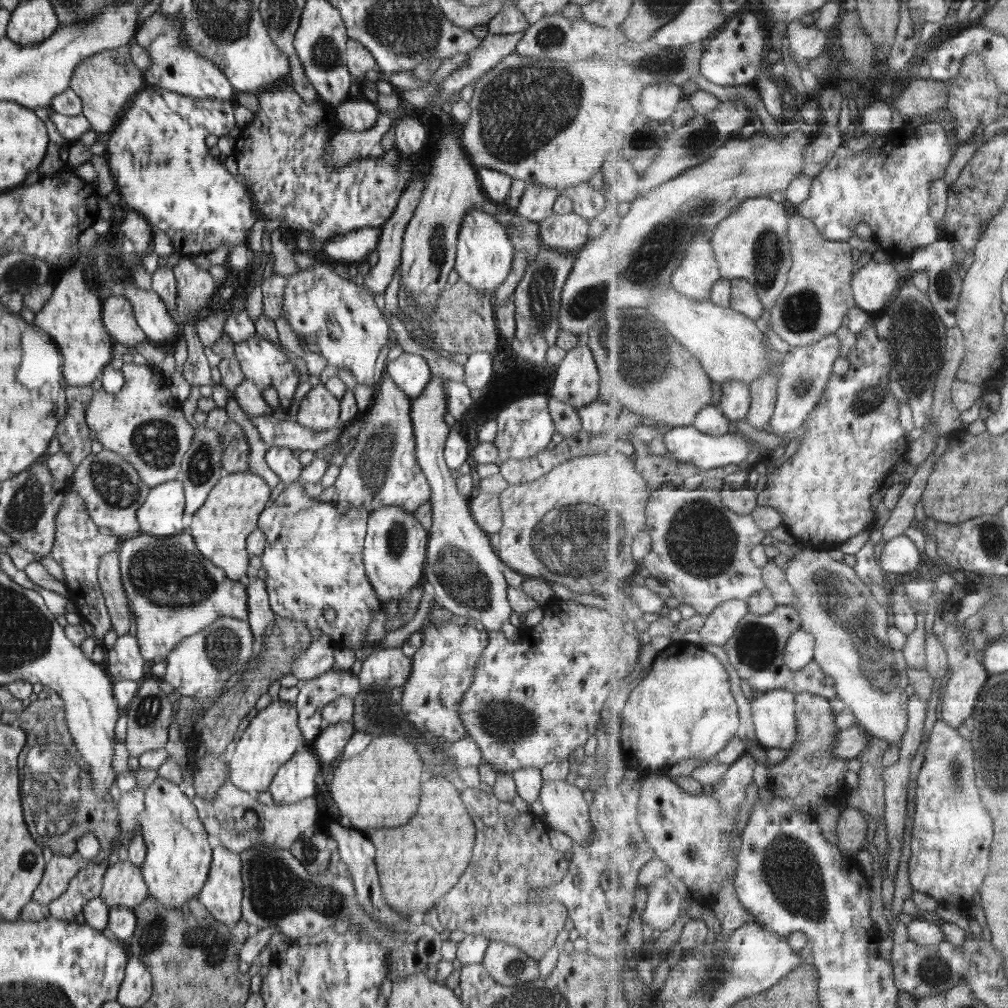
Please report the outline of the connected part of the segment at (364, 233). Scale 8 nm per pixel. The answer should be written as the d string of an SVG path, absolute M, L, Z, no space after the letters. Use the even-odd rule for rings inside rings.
M366 227L334 237L326 242L325 251L333 261L346 260L359 265L377 250L380 238L381 227Z

